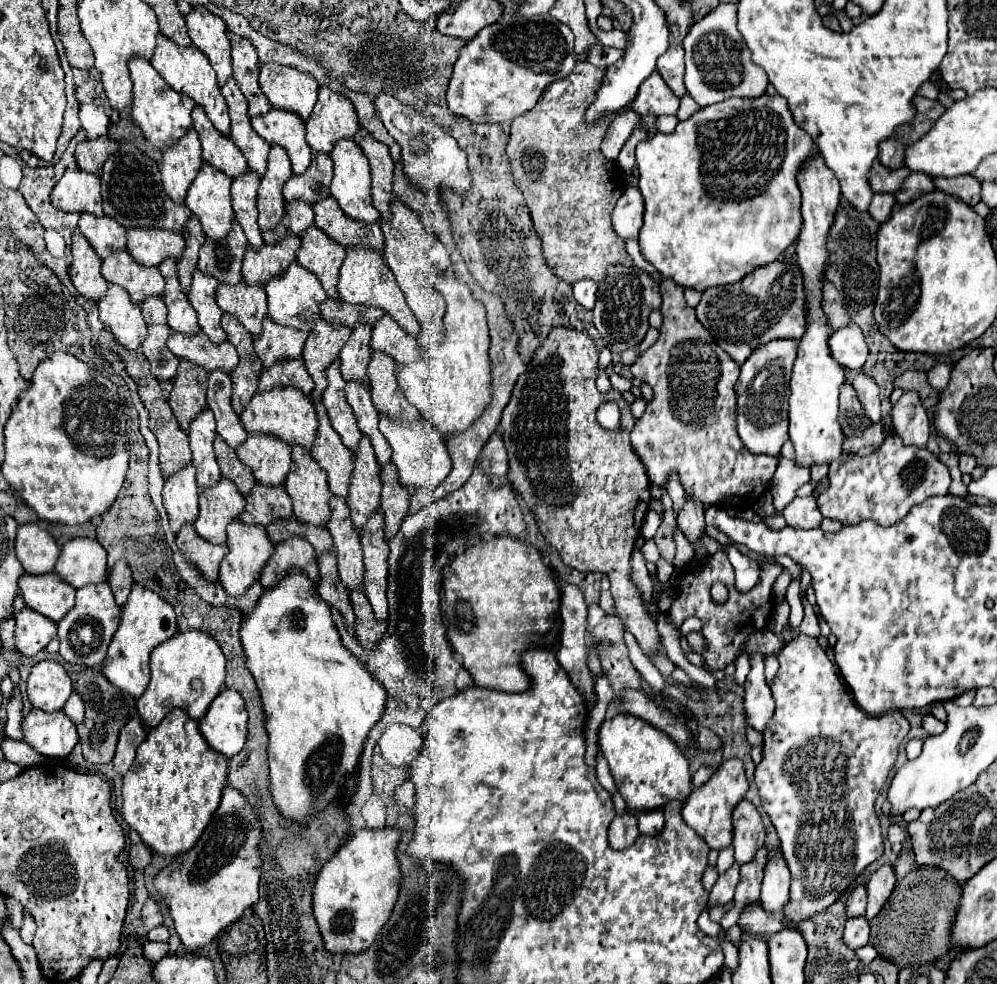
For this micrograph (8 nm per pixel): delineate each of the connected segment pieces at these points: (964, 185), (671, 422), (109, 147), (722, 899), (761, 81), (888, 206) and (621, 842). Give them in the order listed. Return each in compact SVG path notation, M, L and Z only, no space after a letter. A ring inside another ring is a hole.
M959 175L959 177L939 177L935 179L935 187L963 199L967 205L975 207L981 199L981 181L973 175Z
M663 279L659 287L663 297L663 327L659 329L659 339L641 353L637 363L629 369L633 377L645 381L653 389L653 399L647 403L645 413L631 431L631 439L633 435L639 435L639 439L633 439L637 441L635 451L643 459L653 485L665 489L669 475L675 471L687 495L701 505L729 507L733 501L745 499L755 489L757 495L761 495L769 487L779 459L771 455L753 455L737 435L737 395L733 387L739 377L739 363L735 363L697 321L695 309L685 303L683 287L671 279Z
M107 135L79 141L77 149L75 149L77 165L83 171L99 173L99 167L103 167L107 155L111 155L111 151L115 151L115 147L117 147L117 143L111 137L107 137Z
M734 863L731 868L727 869L715 883L715 887L709 893L709 905L723 905L733 899L735 887L740 879L740 865Z
M717 5L709 15L697 21L683 41L685 49L685 87L701 105L713 105L729 97L759 97L765 93L769 79L761 67L751 63L751 53L737 31L735 5Z
M877 193L875 199L871 201L869 215L873 215L875 221L883 223L883 221L889 219L893 205L895 205L895 195L891 195L891 193Z
M625 811L623 815L617 815L609 827L609 841L611 847L629 847L639 837L637 829L637 813Z

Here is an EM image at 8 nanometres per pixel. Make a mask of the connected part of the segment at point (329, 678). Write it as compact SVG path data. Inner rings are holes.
M291 571L275 587L263 589L255 609L243 619L239 635L247 667L255 677L265 709L273 801L281 815L305 821L307 815L329 805L339 795L345 779L355 771L363 743L383 713L385 689L377 683L367 665L343 647L329 605L319 599L315 583L301 571Z

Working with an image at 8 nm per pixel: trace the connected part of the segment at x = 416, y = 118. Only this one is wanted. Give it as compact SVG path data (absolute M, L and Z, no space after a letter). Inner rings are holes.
M387 93L377 95L375 105L389 135L401 145L403 169L407 177L411 179L411 183L415 183L415 187L437 187L439 189L443 185L449 185L457 193L465 193L465 189L471 185L471 177L469 177L469 171L465 169L465 157L457 155L463 151L457 147L457 141L451 135L447 135L435 123L427 121L423 115L415 113L415 109L405 107L403 103L399 103ZM453 177L457 177L457 181L453 181Z

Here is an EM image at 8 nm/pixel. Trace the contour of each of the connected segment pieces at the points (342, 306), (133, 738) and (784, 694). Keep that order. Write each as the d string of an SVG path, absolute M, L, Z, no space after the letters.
M327 297L321 305L321 317L331 321L331 323L341 323L347 327L355 327L357 323L369 323L373 325L375 319L383 317L385 313L377 307L367 307L367 305L351 305L343 299L331 299Z
M133 717L127 725L121 727L117 753L113 757L113 765L119 775L125 775L129 771L129 767L133 765L135 751L137 751L139 743L145 739L145 735L147 735L147 729L143 727L141 717Z
M799 635L779 651L777 659L781 667L769 685L777 707L763 733L763 761L755 769L755 783L791 869L791 897L783 905L783 915L797 925L831 907L861 871L883 855L883 837L873 805L895 765L899 745L909 733L909 721L899 711L883 717L863 713L815 637Z

